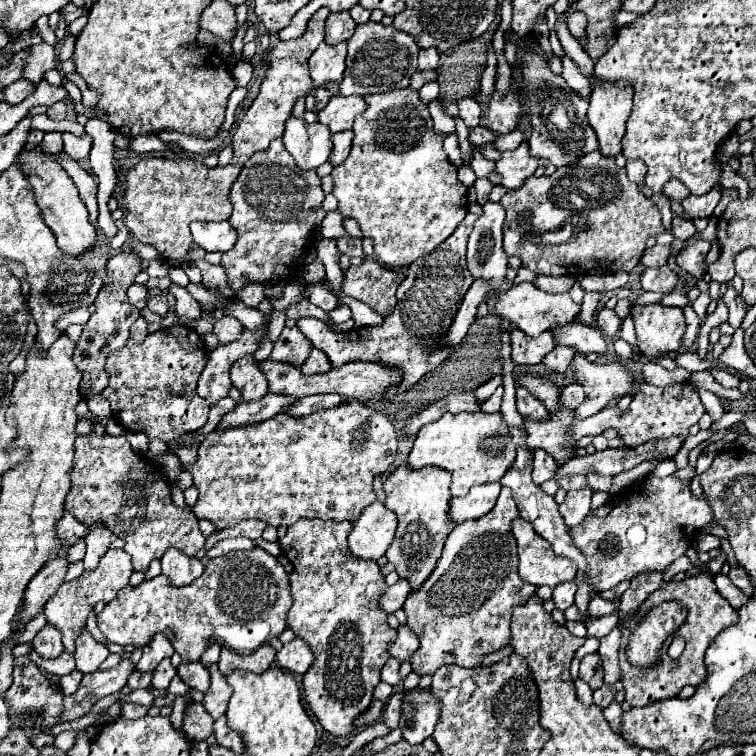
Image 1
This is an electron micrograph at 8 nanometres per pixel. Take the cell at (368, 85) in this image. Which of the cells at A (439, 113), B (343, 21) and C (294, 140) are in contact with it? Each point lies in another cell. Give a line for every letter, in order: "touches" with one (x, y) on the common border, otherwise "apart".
A: apart
B: touches (352, 33)
C: apart

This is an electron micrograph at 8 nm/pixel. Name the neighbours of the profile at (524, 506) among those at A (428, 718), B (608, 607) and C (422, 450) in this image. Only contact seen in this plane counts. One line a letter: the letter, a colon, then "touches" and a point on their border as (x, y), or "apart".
A: apart
B: touches (589, 605)
C: touches (514, 454)

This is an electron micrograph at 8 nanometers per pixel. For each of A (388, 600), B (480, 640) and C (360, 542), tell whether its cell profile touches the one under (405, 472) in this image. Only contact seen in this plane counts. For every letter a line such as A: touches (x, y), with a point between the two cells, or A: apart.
A: touches (407, 580)
B: touches (437, 559)
C: touches (396, 525)

